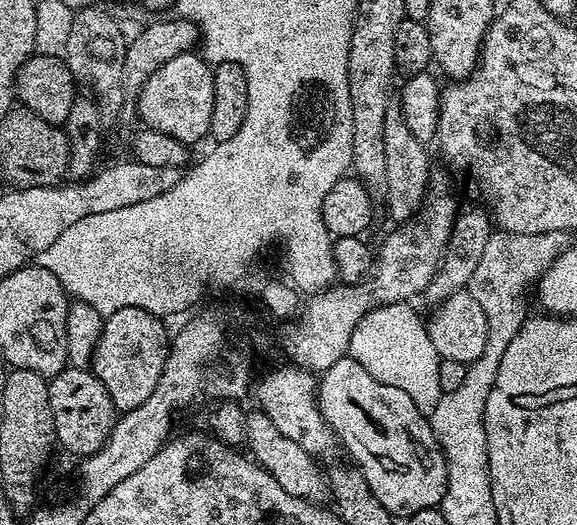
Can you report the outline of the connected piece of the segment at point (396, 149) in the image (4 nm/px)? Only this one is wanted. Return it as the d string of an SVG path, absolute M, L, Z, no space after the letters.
M391 101L388 105L388 114L384 116L384 177L386 185L386 207L390 215L395 219L395 224L403 224L407 220L413 220L419 214L426 197L426 190L430 183L432 163L426 156L427 144L416 141L412 129L404 122L402 116L402 104Z

